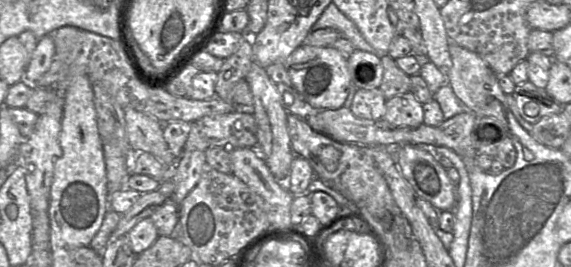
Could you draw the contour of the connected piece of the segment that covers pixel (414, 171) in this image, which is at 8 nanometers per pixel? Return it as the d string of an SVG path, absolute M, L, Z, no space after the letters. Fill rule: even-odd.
M416 145L391 148L403 177L418 197L442 211L456 205L456 187L446 169L427 151Z

